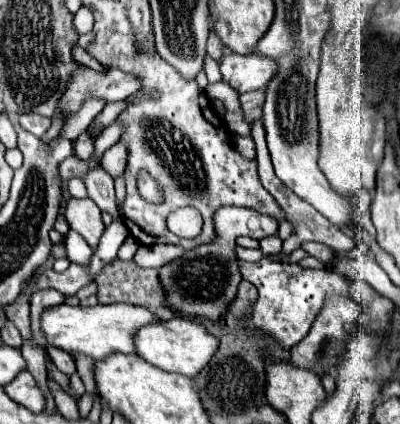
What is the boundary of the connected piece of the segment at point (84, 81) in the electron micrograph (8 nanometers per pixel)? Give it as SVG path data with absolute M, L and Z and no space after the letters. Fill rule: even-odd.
M82 65L72 73L68 89L60 99L58 111L74 115L80 109L80 105L90 97L102 97L108 103L112 103L134 95L138 89L140 89L140 79L136 79L134 73L130 75L120 69L98 73Z

